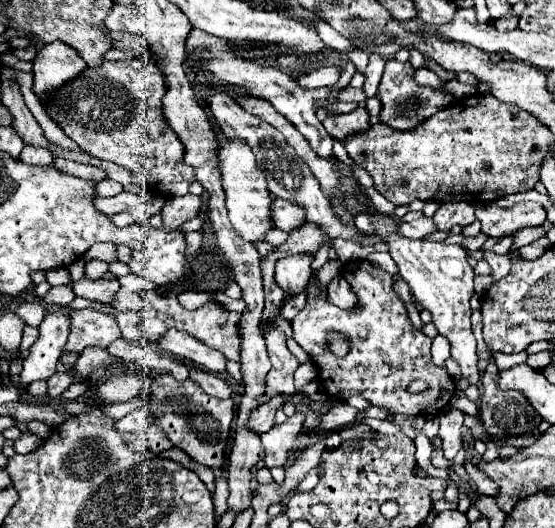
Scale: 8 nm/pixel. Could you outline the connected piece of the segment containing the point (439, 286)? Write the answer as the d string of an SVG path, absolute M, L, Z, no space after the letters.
M352 176L342 178L340 192L356 198L358 202L364 204L364 212L366 214L376 216L376 222L372 222L374 232L382 238L384 244L388 244L390 256L396 262L402 280L408 282L416 302L422 304L422 308L426 308L432 314L432 322L436 324L438 332L450 340L450 344L452 344L452 358L460 364L462 376L470 384L478 384L480 382L480 374L478 374L478 368L476 368L476 362L478 362L476 338L474 338L472 328L470 328L470 316L472 316L470 298L474 294L474 270L468 264L468 256L466 256L464 248L458 246L458 244L432 242L432 240L424 240L422 242L422 240L410 240L410 238L400 236L396 220L400 220L408 212L408 206L394 208L394 212L390 212L388 220L386 220L386 214L374 210L372 202L360 190L360 186L356 184L356 180Z

